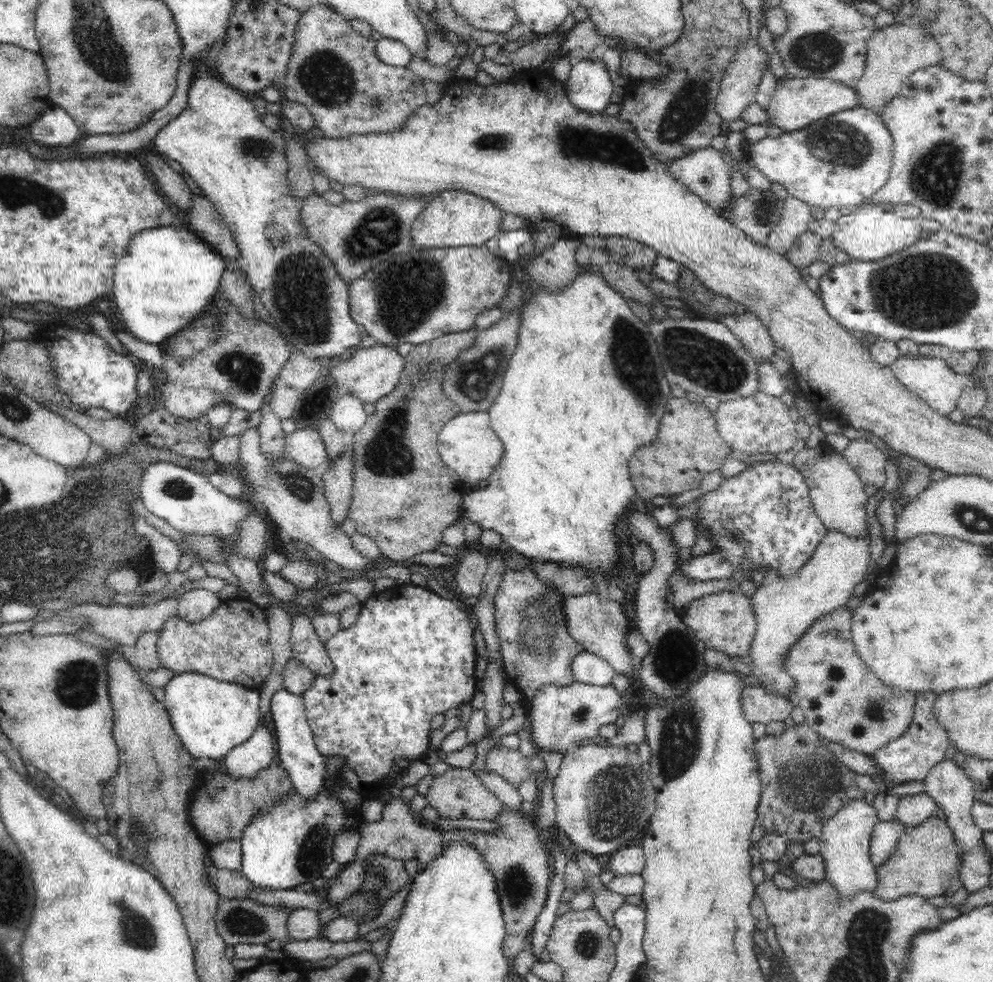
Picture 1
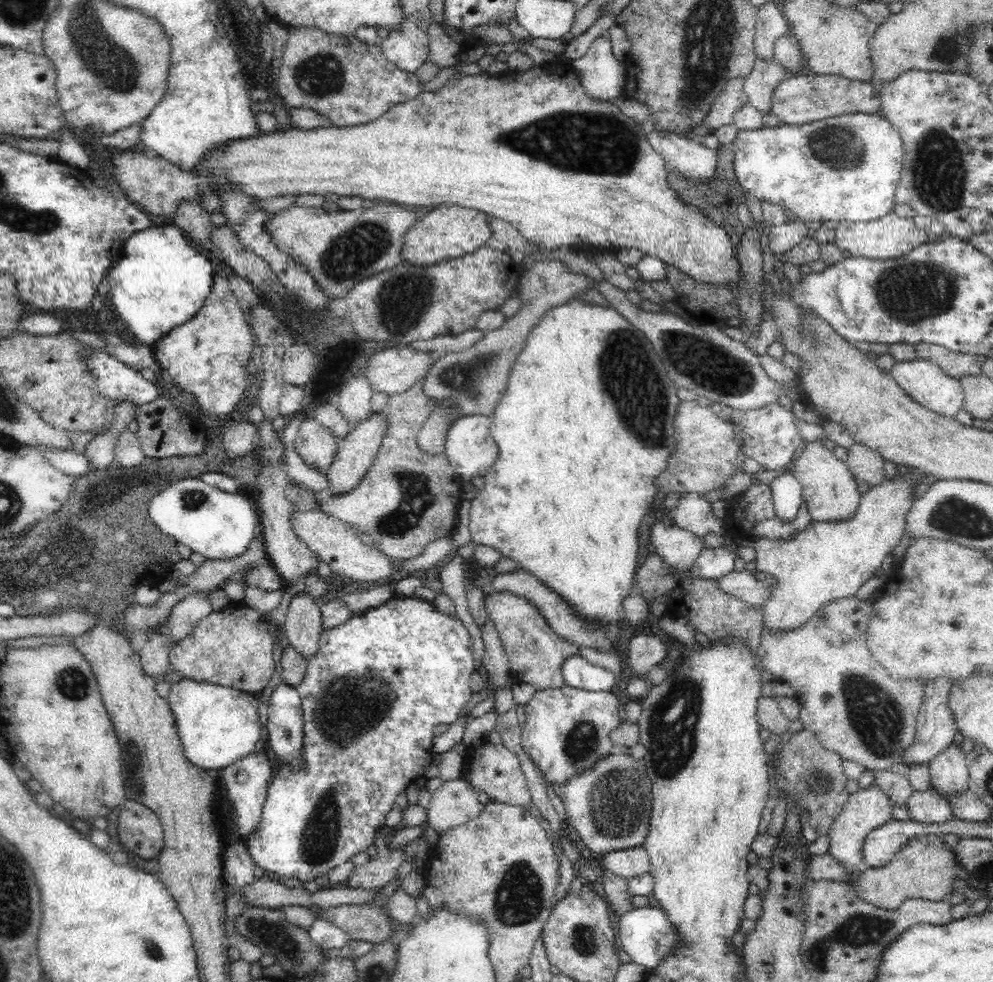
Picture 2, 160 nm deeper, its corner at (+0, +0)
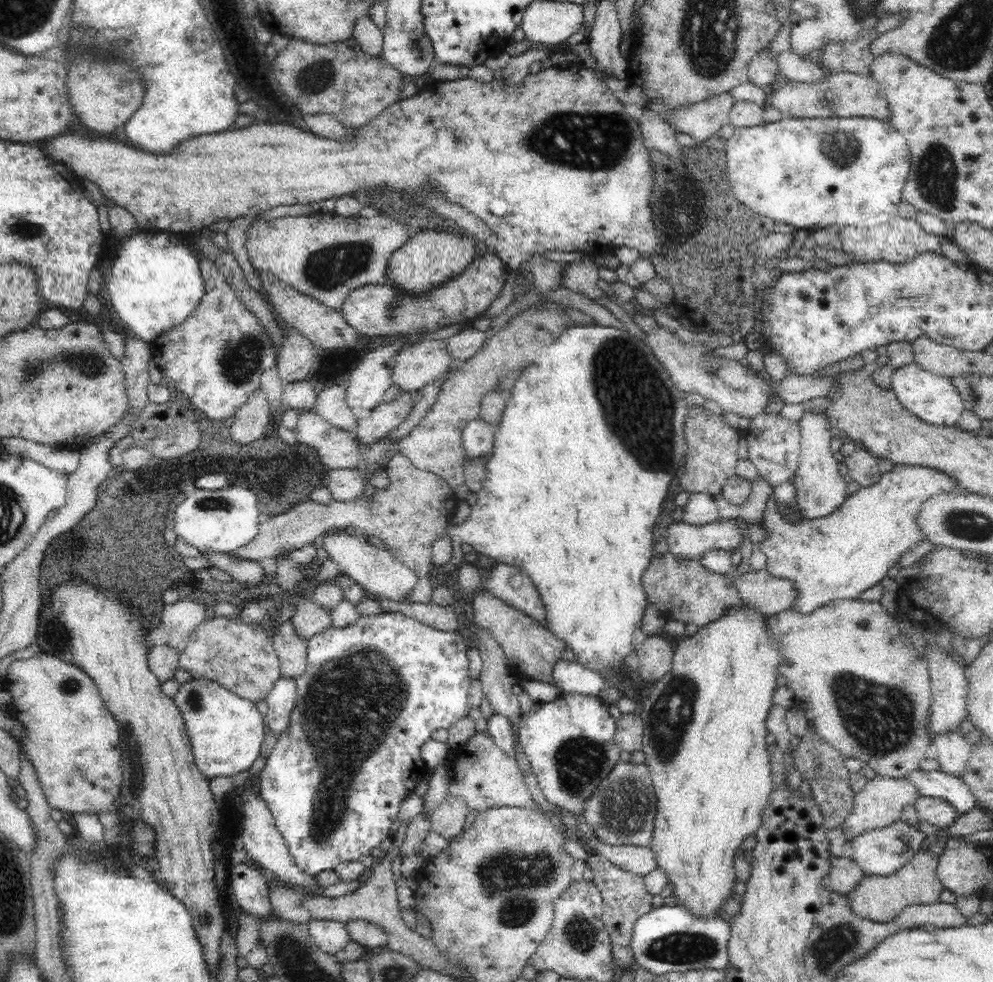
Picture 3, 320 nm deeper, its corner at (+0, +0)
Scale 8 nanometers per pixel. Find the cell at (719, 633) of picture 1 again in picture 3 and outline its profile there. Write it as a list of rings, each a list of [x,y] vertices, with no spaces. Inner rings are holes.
[[[670,551],[651,558],[642,575],[642,584],[649,604],[654,604],[666,620],[672,618],[684,624],[692,622],[698,627],[718,620],[741,600],[732,576],[710,572],[700,559],[680,558]]]

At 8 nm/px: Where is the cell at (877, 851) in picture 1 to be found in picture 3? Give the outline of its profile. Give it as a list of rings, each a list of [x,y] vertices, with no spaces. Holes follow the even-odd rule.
[[[897,821],[889,826],[879,827],[864,834],[854,836],[848,843],[848,855],[868,876],[890,876],[900,870],[920,851],[924,833],[911,828],[904,822]]]

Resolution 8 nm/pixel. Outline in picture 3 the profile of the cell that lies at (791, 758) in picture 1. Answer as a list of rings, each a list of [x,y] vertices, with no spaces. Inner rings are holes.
[[[810,730],[801,738],[794,754],[795,769],[802,778],[810,780],[811,796],[818,803],[824,816],[825,830],[843,827],[855,803],[855,792],[850,787],[850,772],[844,766],[844,756],[826,742],[817,732]]]

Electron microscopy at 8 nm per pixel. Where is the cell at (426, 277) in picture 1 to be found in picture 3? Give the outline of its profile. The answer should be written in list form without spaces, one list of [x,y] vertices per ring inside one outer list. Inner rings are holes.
[[[491,245],[487,252],[489,253],[475,258],[458,278],[419,297],[404,295],[388,283],[382,286],[364,286],[354,289],[346,297],[339,311],[358,334],[366,336],[430,333],[450,324],[462,324],[488,309],[504,288],[508,269]]]

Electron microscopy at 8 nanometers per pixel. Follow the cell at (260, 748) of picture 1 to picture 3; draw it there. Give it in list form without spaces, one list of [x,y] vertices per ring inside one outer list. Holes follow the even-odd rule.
[[[252,783],[245,785],[244,792],[242,791],[242,798],[244,798],[243,807],[243,822],[241,836],[244,840],[245,851],[255,864],[274,872],[283,882],[290,884],[290,886],[300,886],[302,890],[308,890],[309,896],[324,897],[324,898],[338,898],[350,893],[353,893],[358,886],[361,886],[359,879],[349,880],[348,882],[340,881],[339,883],[330,886],[322,886],[315,880],[314,874],[306,874],[301,868],[298,868],[296,862],[290,854],[286,841],[280,835],[280,832],[275,826],[275,821],[266,808],[266,803],[260,799],[260,795],[254,794],[251,787]]]

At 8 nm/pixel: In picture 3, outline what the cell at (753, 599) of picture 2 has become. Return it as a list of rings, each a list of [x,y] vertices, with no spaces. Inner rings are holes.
[[[763,566],[736,577],[733,583],[743,602],[768,616],[792,608],[797,597],[791,580],[772,576]]]

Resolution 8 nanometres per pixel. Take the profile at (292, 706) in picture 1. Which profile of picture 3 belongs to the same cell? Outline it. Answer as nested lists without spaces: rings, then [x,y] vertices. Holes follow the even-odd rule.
[[[281,676],[275,683],[273,690],[268,694],[268,712],[265,715],[265,723],[268,728],[278,737],[286,730],[291,711],[297,702],[297,685],[294,678]]]

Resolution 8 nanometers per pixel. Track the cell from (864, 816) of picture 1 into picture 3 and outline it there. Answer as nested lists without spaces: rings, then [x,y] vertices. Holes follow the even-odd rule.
[[[877,775],[874,779],[868,780],[863,789],[859,793],[855,793],[854,806],[843,825],[846,838],[850,841],[854,836],[900,821],[904,807],[914,805],[920,796],[917,787],[906,776],[890,778]]]

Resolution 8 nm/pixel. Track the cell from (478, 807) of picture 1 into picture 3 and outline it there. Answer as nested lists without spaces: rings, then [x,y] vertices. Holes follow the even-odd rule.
[[[445,797],[431,814],[432,830],[451,840],[462,833],[467,815],[466,803],[456,797]]]

